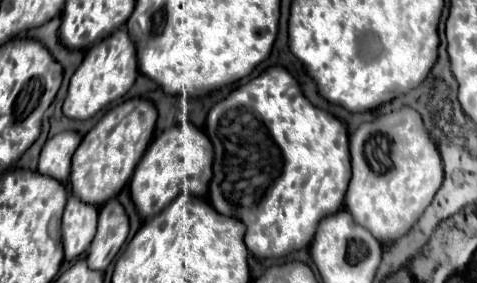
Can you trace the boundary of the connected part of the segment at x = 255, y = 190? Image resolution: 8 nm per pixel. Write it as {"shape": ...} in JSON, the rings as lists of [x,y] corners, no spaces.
{"shape":[[[263,72],[249,84],[237,88],[209,110],[205,132],[215,148],[209,202],[219,214],[245,224],[245,246],[255,258],[281,258],[307,248],[317,224],[343,208],[351,180],[349,132],[341,120],[315,108],[301,94],[297,80],[289,72]]]}

